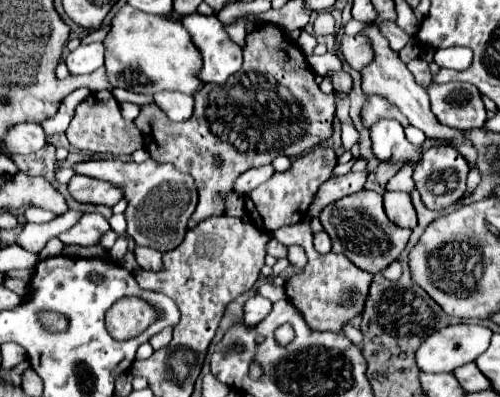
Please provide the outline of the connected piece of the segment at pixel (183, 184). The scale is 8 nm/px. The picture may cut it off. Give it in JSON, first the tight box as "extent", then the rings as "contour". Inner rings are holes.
{"extent":[75,159,197,253],"contour":[[[151,159],[143,163],[133,161],[85,161],[75,165],[75,173],[83,173],[87,177],[109,181],[123,189],[125,197],[129,199],[129,207],[125,211],[127,217],[127,231],[135,239],[137,245],[153,247],[161,253],[167,253],[181,245],[187,233],[187,221],[197,207],[197,187],[191,175],[179,173],[171,165],[159,165]]]}

